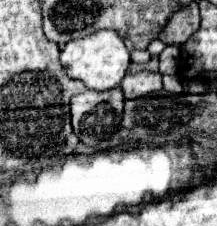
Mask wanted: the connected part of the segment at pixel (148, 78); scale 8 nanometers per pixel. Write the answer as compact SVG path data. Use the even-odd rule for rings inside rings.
M142 70L136 74L126 74L124 80L120 82L120 88L126 98L130 98L130 100L140 98L140 96L162 90L162 76L160 76L160 72L148 72L148 70Z

